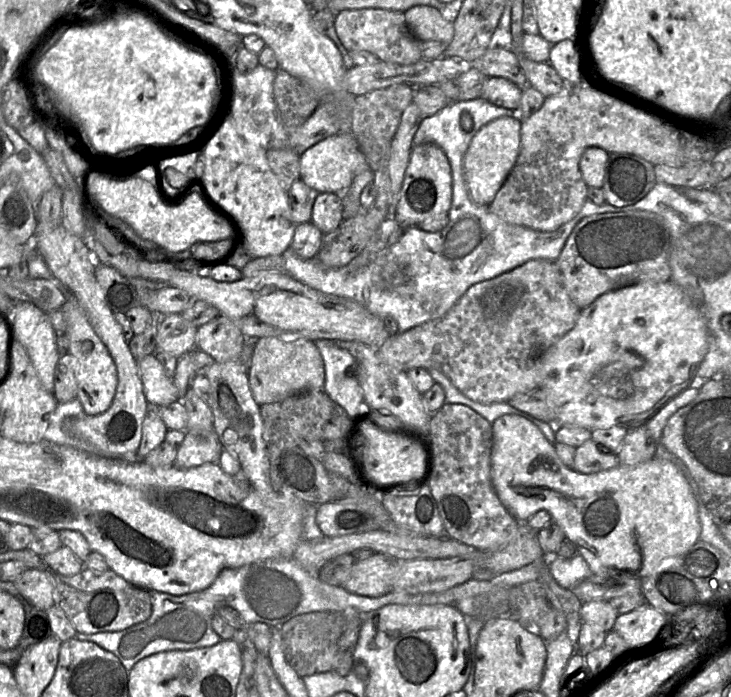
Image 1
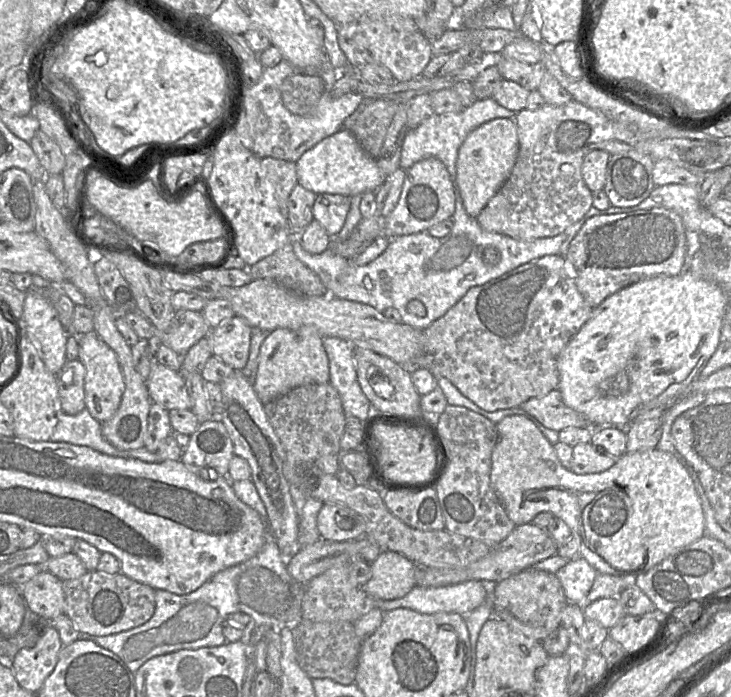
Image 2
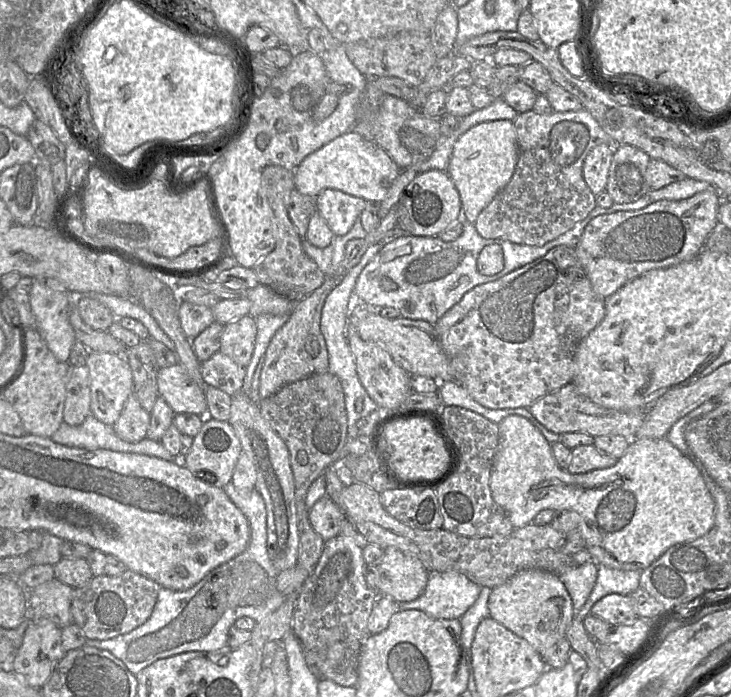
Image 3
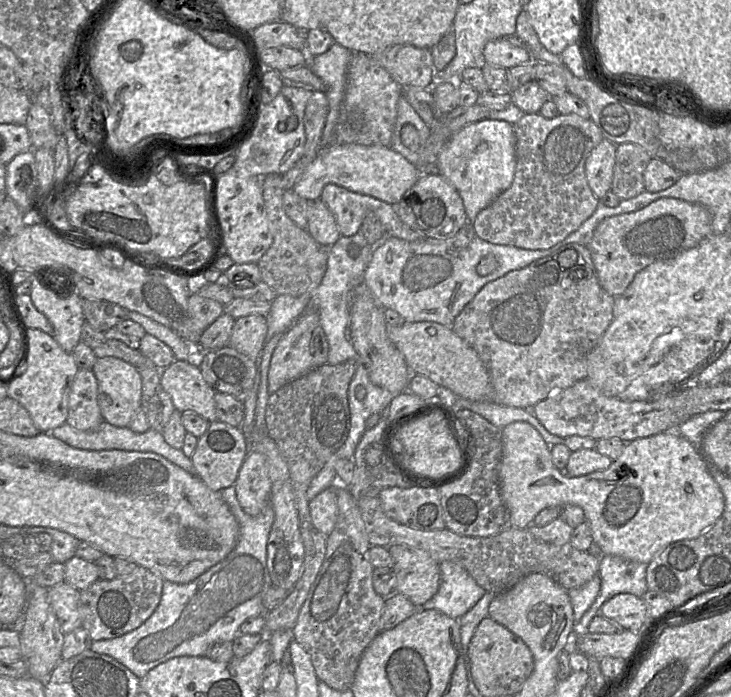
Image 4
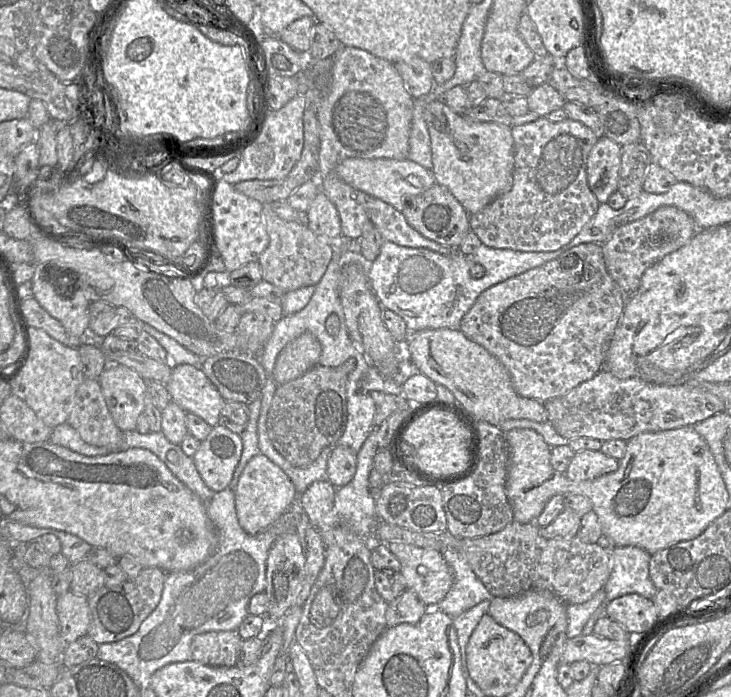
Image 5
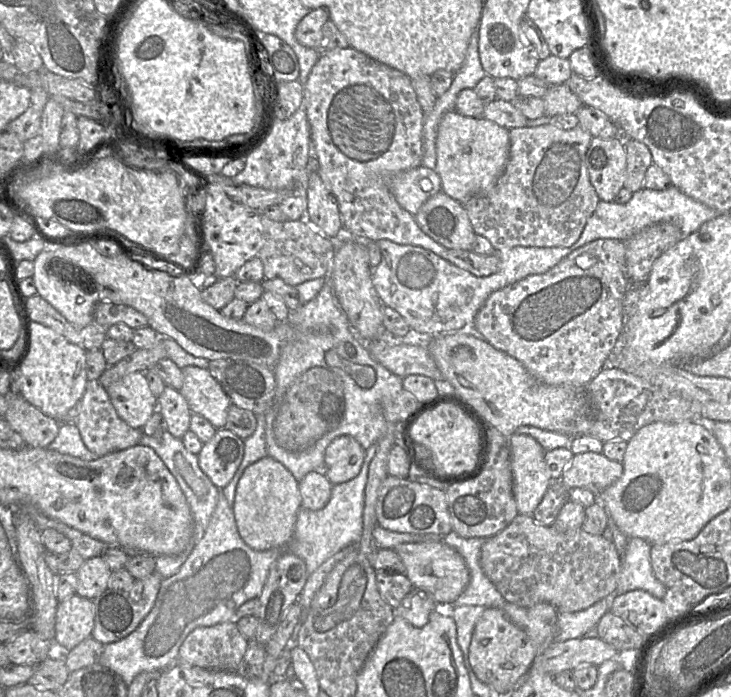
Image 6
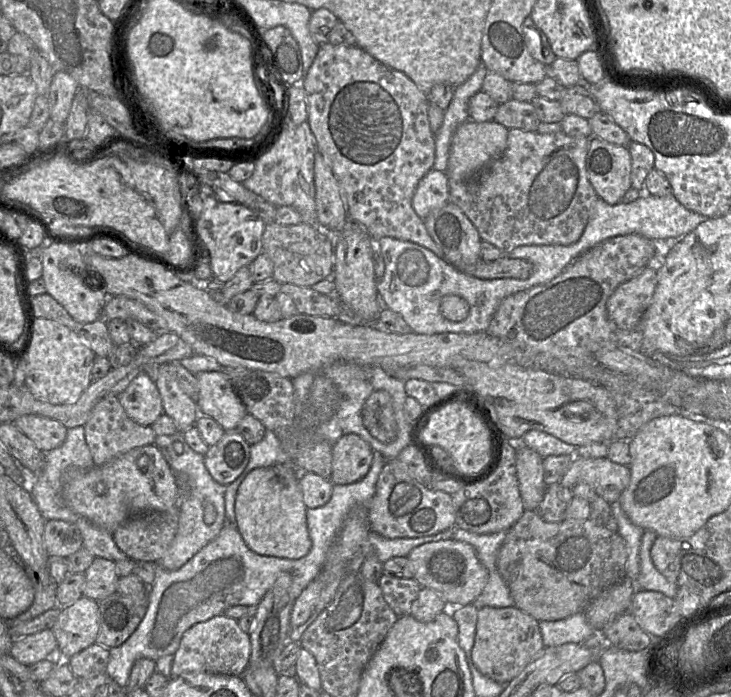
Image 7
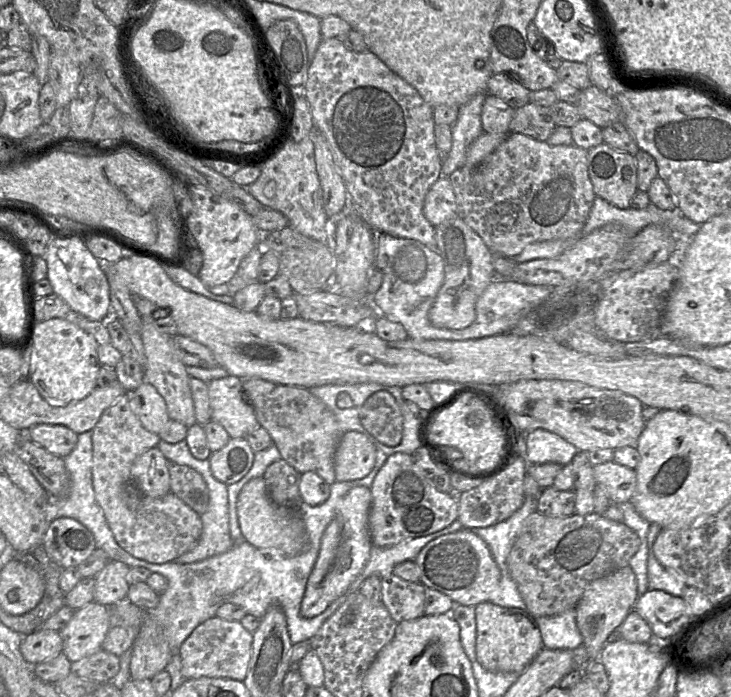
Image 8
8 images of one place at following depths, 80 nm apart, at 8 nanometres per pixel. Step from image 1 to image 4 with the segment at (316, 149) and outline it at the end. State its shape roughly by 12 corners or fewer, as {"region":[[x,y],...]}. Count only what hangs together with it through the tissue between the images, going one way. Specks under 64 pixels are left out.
{"region":[[379,144],[324,146],[293,190],[396,204],[422,170]]}

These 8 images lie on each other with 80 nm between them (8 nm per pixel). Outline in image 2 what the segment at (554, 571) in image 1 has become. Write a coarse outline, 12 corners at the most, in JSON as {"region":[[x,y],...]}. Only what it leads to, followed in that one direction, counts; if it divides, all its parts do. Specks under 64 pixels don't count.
{"region":[[580,555],[556,572],[568,602],[582,605],[597,570]]}

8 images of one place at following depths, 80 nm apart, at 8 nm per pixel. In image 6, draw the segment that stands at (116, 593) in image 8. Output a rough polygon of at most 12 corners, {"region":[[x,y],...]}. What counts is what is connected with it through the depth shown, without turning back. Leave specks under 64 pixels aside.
{"region":[[102,557],[76,572],[76,595],[88,600],[108,589],[111,573]]}

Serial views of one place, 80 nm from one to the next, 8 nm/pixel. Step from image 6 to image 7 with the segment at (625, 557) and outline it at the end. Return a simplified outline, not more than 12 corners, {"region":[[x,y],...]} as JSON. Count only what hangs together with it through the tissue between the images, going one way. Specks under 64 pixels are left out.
{"region":[[645,530],[640,544],[639,589],[674,598],[678,586],[653,564],[657,534]]}

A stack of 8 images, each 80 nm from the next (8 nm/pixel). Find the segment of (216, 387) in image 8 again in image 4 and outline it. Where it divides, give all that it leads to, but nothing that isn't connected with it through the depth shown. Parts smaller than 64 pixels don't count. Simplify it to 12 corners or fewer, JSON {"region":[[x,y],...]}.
{"region":[[193,363],[161,371],[175,410],[217,421],[216,391]]}

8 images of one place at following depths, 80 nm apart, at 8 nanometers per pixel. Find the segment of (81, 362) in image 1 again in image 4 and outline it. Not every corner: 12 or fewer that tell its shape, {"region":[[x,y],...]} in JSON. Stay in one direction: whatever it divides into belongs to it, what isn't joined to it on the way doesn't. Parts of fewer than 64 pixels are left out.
{"region":[[116,357],[91,371],[106,422],[127,428],[141,406],[138,369]]}

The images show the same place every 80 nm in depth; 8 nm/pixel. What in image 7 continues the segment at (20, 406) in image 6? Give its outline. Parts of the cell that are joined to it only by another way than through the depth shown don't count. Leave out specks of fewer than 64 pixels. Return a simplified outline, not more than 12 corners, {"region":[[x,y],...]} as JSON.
{"region":[[36,414],[14,424],[43,452],[61,446],[68,429]]}

